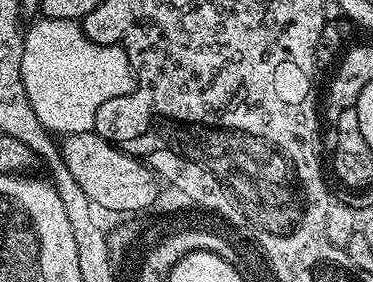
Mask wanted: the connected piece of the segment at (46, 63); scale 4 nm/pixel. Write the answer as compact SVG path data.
M45 17L38 21L26 27L21 56L25 92L37 120L59 136L94 130L101 104L131 94L136 88L129 56L119 46L102 46L89 40L78 21Z

